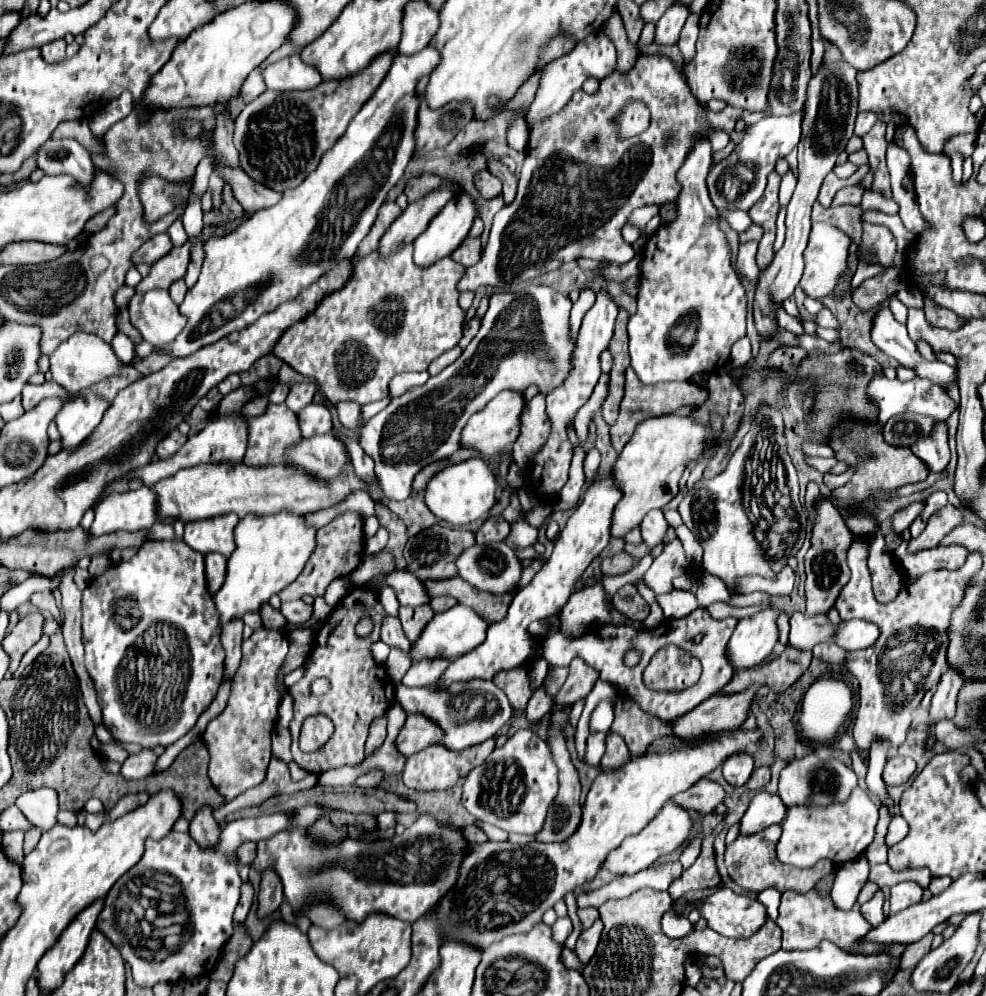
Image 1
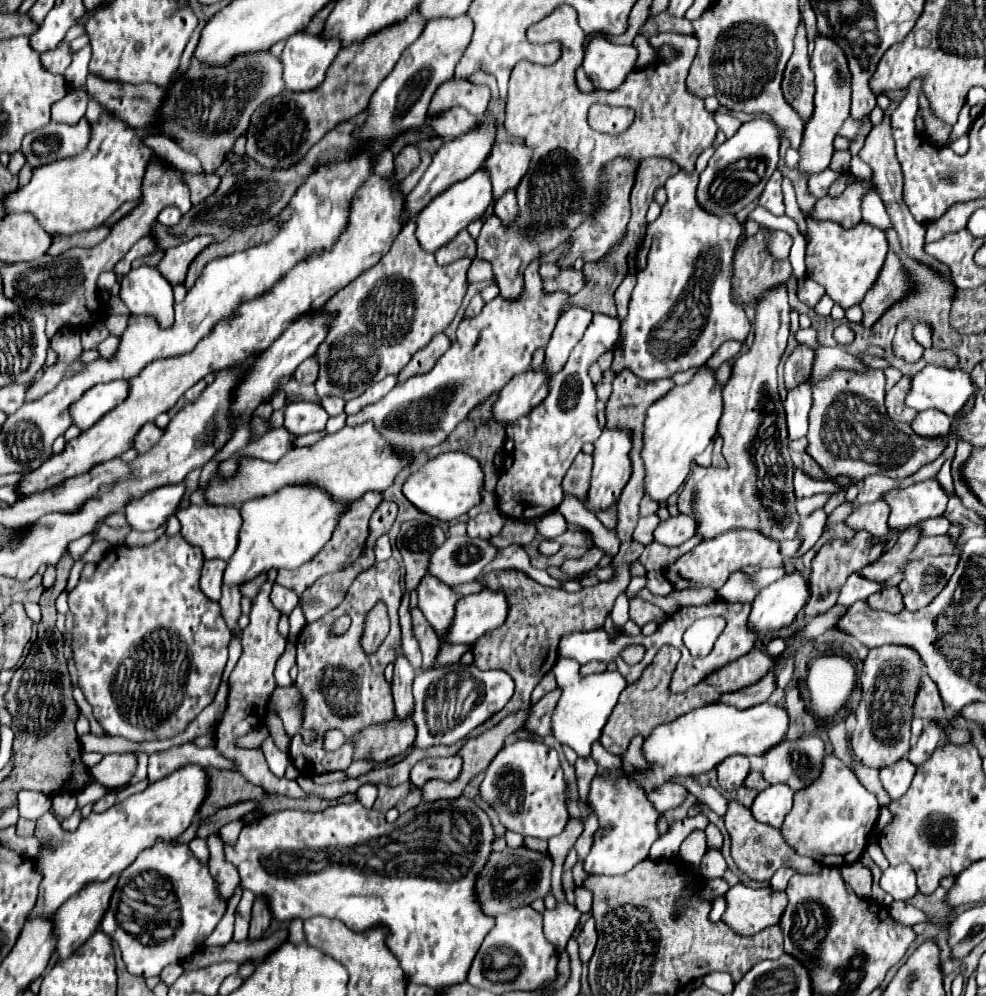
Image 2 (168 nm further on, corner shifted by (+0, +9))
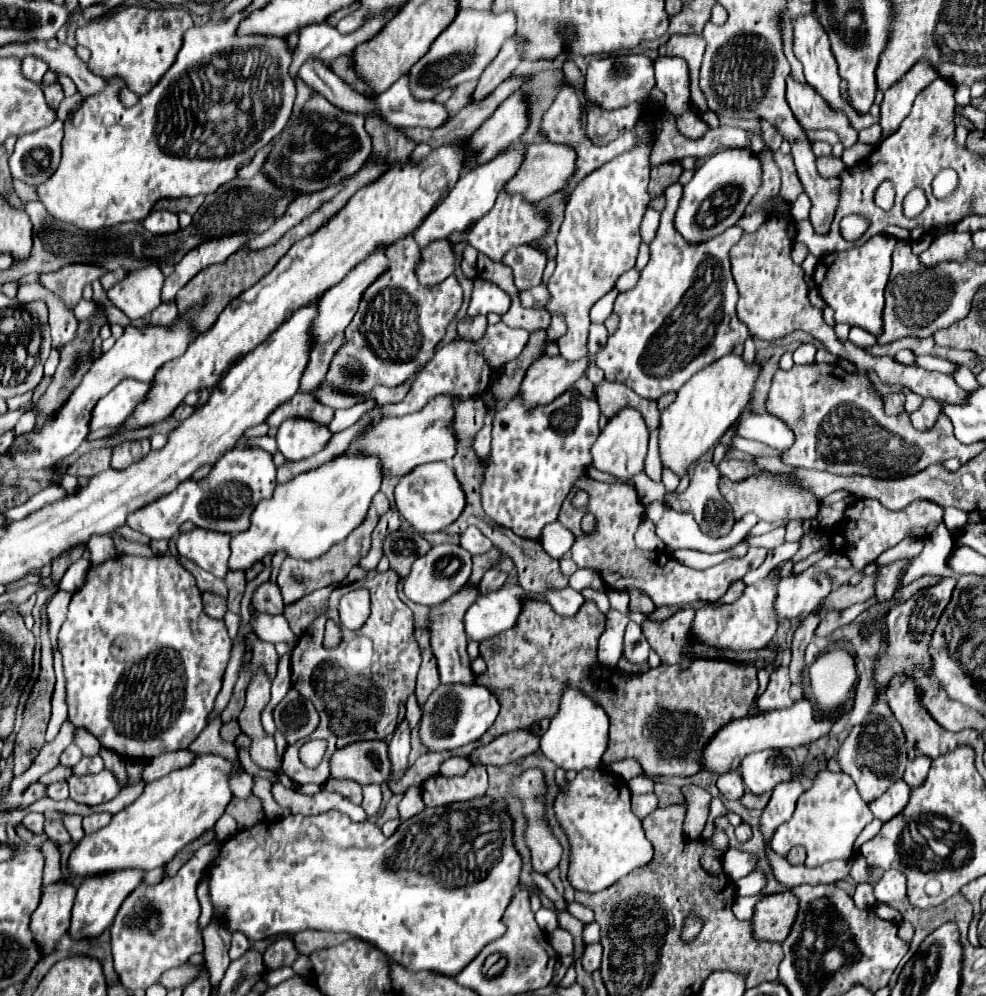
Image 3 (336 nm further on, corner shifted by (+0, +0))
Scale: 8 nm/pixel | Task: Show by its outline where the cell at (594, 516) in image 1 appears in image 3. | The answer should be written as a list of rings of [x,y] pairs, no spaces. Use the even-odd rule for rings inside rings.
[[[635,409],[619,411],[605,425],[605,429],[601,431],[599,439],[595,441],[595,445],[591,449],[593,467],[621,479],[623,483],[631,483],[633,477],[643,471],[643,461],[645,461],[645,455],[647,455],[647,439],[649,439],[649,431],[645,427],[641,413],[635,411]]]

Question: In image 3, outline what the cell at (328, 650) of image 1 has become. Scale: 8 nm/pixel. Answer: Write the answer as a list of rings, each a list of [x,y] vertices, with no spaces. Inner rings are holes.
[[[389,569],[385,573],[371,573],[365,581],[355,581],[351,585],[335,589],[335,593],[329,597],[327,613],[327,617],[335,623],[339,623],[339,597],[349,593],[353,587],[367,587],[373,597],[373,609],[369,619],[357,631],[349,631],[343,627],[343,641],[337,649],[323,647],[323,631],[327,619],[325,615],[315,619],[305,635],[299,637],[291,653],[291,683],[303,697],[307,697],[315,705],[321,717],[319,727],[307,739],[329,741],[329,751],[319,767],[309,769],[299,759],[299,749],[305,741],[289,745],[283,753],[281,767],[294,783],[323,785],[331,777],[329,759],[337,749],[361,739],[385,739],[395,731],[399,703],[415,691],[415,679],[421,665],[421,651],[413,637],[413,613],[397,597],[397,581],[399,575]]]

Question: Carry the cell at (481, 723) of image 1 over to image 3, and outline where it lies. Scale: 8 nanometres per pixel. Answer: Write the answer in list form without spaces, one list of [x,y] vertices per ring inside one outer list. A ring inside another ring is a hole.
[[[447,683],[439,685],[421,707],[421,725],[419,737],[421,743],[429,751],[445,751],[457,749],[471,741],[477,741],[497,719],[499,715],[499,699],[481,683]]]

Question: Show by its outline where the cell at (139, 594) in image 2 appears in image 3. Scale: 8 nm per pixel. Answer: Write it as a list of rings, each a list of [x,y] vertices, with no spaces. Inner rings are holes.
[[[165,553],[161,557],[119,555],[101,565],[91,565],[83,587],[73,593],[67,619],[59,629],[59,645],[61,645],[61,655],[63,655],[65,679],[67,679],[67,707],[69,707],[67,719],[77,727],[89,729],[101,741],[103,747],[117,751],[121,757],[149,761],[157,755],[165,755],[165,753],[189,747],[197,739],[197,735],[203,731],[203,727],[207,725],[207,715],[213,709],[215,697],[221,691],[221,681],[223,681],[225,667],[229,663],[233,641],[229,639],[227,627],[221,619],[213,619],[205,615],[203,605],[201,605],[201,591],[195,583],[195,577],[179,563],[177,557]]]

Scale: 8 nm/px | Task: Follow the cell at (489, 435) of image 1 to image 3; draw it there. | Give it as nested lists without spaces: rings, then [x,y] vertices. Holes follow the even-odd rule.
[[[543,355],[527,369],[519,395],[527,409],[535,409],[539,405],[551,403],[557,395],[569,389],[585,371],[589,359],[567,361],[561,355],[549,357]]]

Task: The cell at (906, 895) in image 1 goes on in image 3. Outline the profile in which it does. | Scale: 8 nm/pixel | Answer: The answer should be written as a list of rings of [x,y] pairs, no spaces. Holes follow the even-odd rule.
[[[889,869],[881,877],[881,881],[873,885],[873,891],[879,903],[905,901],[907,899],[907,877],[897,869]]]

